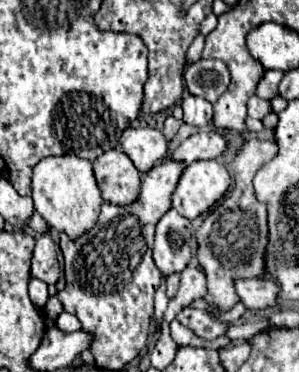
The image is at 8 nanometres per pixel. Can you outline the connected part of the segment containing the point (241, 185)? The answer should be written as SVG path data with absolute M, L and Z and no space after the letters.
M244 139L234 161L234 189L210 211L200 229L196 231L198 241L198 261L206 273L208 293L204 301L214 307L216 313L230 311L240 297L232 287L232 279L268 279L268 269L264 263L266 245L268 245L268 213L264 203L260 203L252 189L254 173L272 157L276 157L278 145L274 141Z

